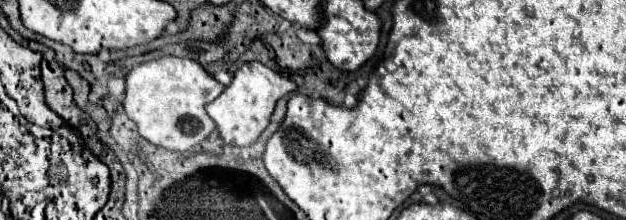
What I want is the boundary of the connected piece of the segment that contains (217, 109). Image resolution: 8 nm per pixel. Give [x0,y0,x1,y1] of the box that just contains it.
[207,61,297,145]

